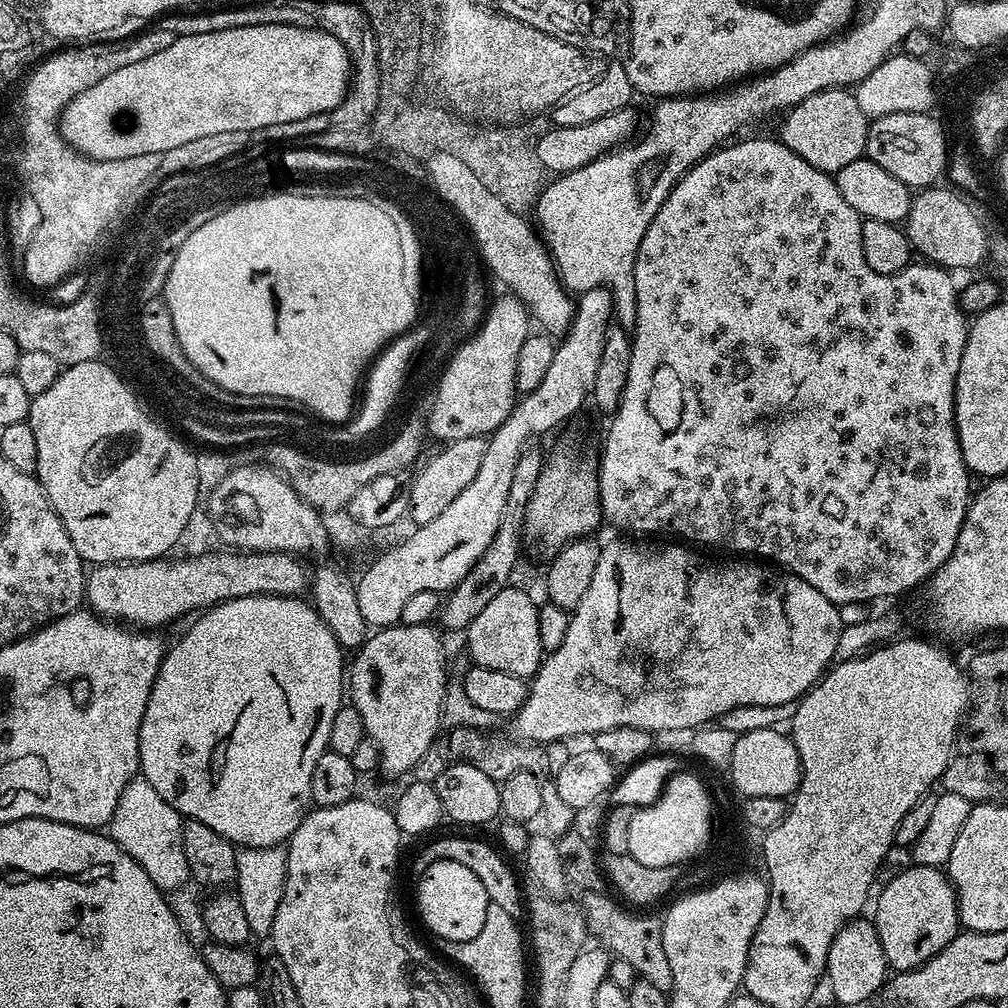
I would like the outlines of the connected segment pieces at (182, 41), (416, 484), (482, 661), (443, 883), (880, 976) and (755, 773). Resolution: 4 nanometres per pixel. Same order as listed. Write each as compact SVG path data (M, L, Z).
M303 23L296 25L250 25L236 26L230 30L214 30L206 34L186 34L172 39L170 46L158 50L150 58L142 58L142 62L133 62L130 66L122 66L122 70L114 70L114 74L106 74L102 82L94 82L90 90L75 96L60 114L58 127L65 142L89 160L121 160L134 158L138 154L146 154L150 158L168 152L174 146L183 146L185 142L194 142L198 138L206 138L209 134L226 134L234 131L256 131L266 126L279 126L282 123L297 122L299 119L316 115L319 118L331 114L347 97L349 81L352 78L352 63L348 59L347 46L338 38L317 26L304 28Z
M475 436L474 438L458 438L447 441L441 452L436 452L420 468L420 473L412 480L408 488L408 504L406 500L406 512L412 515L412 524L419 526L438 518L470 482L478 475L478 469L482 466L482 458L486 455L488 441L485 437Z
M509 586L503 588L490 603L470 622L466 630L468 636L468 652L472 655L473 665L502 670L506 674L531 678L540 669L542 649L538 638L537 601L532 601L520 588Z
M435 860L423 871L416 884L416 908L425 926L434 935L441 936L444 942L478 938L486 922L486 910L490 903L482 882L478 882L478 878L467 866L462 866L462 862Z
M857 918L842 926L842 930L834 934L834 942L830 942L826 988L828 984L833 998L840 1004L860 1004L871 996L875 997L884 987L885 979L890 972L875 923L871 919L864 919Z
M775 727L750 730L737 735L734 742L734 758L730 775L732 784L741 792L741 797L783 796L791 797L800 785L800 755L794 746L791 735Z

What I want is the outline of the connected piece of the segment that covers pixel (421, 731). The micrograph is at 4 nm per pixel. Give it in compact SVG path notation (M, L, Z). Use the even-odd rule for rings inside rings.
M398 623L392 625L390 628L381 628L373 631L364 644L355 649L353 658L350 660L350 675L346 680L346 688L350 693L352 692L352 700L350 700L351 707L358 710L358 714L362 714L362 726L364 727L365 737L368 737L377 744L380 751L379 771L384 771L388 776L400 776L403 772L411 773L415 769L419 760L425 759L429 755L428 751L432 748L432 743L436 740L436 731L440 728L440 708L442 712L442 705L446 700L446 689L449 687L448 681L448 664L444 661L444 644L440 641L442 635L439 627L432 624L423 624L422 626L406 626L405 624Z

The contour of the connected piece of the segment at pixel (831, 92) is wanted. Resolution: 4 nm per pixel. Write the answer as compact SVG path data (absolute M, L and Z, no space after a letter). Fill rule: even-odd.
M847 87L823 88L818 94L810 94L810 98L793 104L783 116L778 133L780 143L806 158L806 162L818 170L835 174L842 170L842 166L865 155L870 121L866 114L862 114L855 95Z

